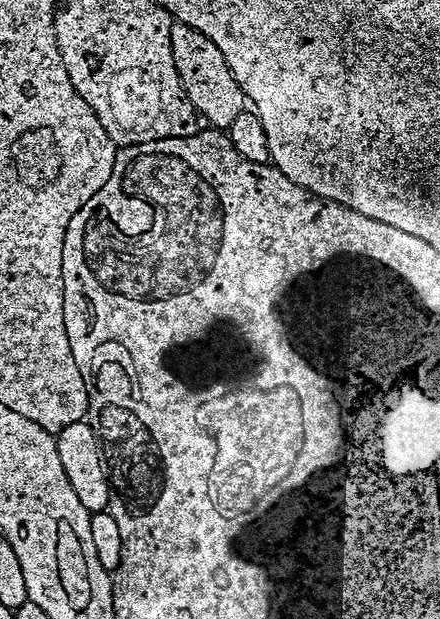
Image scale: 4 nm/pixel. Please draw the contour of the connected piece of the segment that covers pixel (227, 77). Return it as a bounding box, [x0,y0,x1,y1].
[172,23,250,126]

